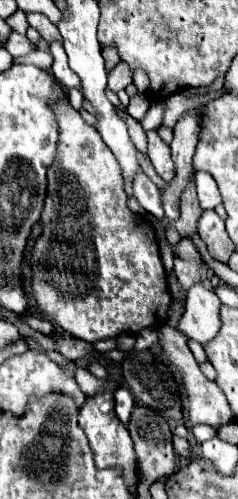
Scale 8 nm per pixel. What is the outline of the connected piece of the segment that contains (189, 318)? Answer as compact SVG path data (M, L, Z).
M194 284L188 290L186 312L178 324L178 330L186 332L188 338L204 346L220 330L220 306L222 302L210 286Z

